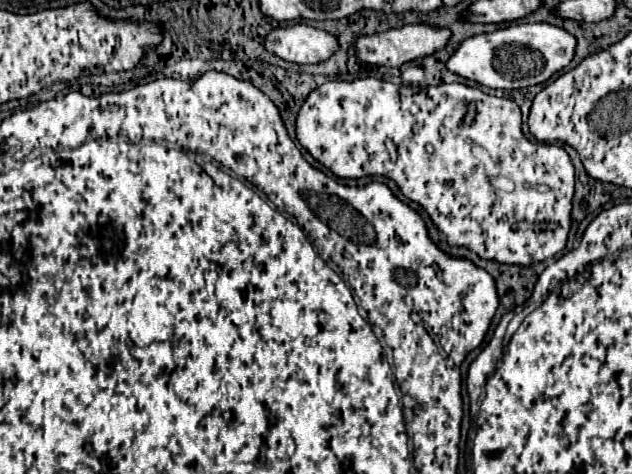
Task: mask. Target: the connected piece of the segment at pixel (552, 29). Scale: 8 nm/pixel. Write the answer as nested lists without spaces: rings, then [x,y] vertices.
[[[523,23],[467,37],[447,59],[447,69],[489,89],[523,89],[545,83],[553,73],[569,65],[575,55],[575,37],[549,23]]]

